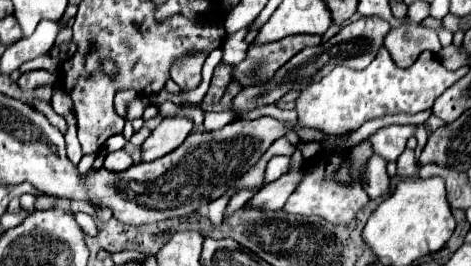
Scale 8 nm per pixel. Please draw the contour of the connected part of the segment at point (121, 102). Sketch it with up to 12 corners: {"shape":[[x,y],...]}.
{"shape":[[131,89],[117,91],[114,98],[115,111],[125,115],[127,101],[137,97]]}

